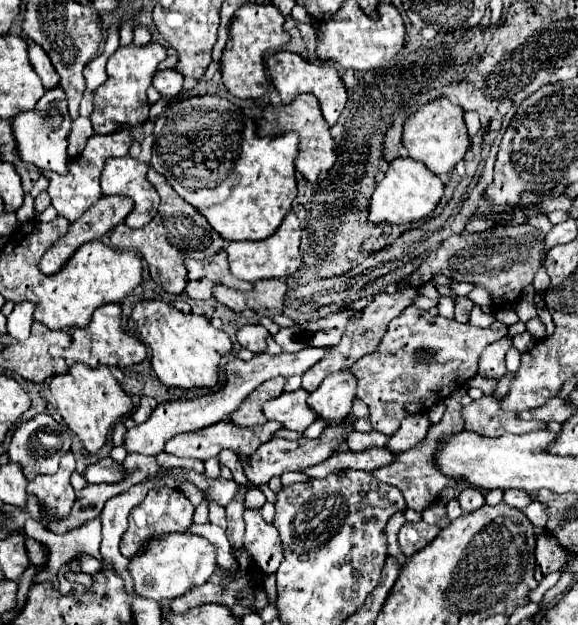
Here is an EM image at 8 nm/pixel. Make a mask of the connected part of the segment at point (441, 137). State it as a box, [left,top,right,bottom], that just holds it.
[402,97,470,175]

